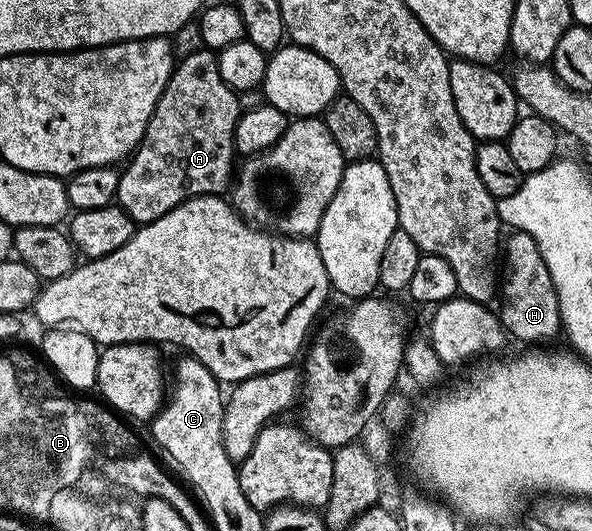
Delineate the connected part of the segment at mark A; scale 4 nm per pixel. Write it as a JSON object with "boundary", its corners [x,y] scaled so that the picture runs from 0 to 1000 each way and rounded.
{"boundary":[[[336,92],[294,121],[292,137],[285,143],[282,164],[248,232],[248,247],[236,273],[216,298],[209,313],[213,318],[203,320],[204,335],[194,379],[208,397],[215,397],[215,405],[221,405],[225,418],[260,416],[323,371],[373,367],[389,354],[390,335],[397,326],[397,232],[410,211],[410,198],[400,190],[405,190],[402,177],[390,164],[383,164],[383,156],[377,156],[377,141],[370,141],[370,119],[361,94]]]}

